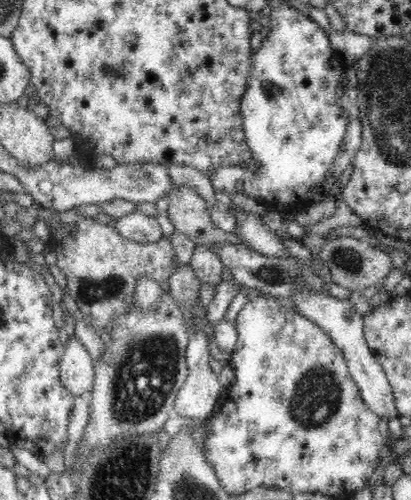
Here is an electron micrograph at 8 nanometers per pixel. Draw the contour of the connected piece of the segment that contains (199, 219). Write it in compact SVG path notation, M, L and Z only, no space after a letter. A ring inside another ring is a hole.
M181 185L181 188L170 196L170 199L170 206L167 210L169 219L173 222L177 232L187 235L187 237L195 242L196 245L225 243L227 241L227 243L242 245L243 247L246 247L247 250L250 250L249 246L245 246L245 243L243 243L234 232L225 233L221 228L218 228L214 224L208 210L208 203L199 196L195 188Z

